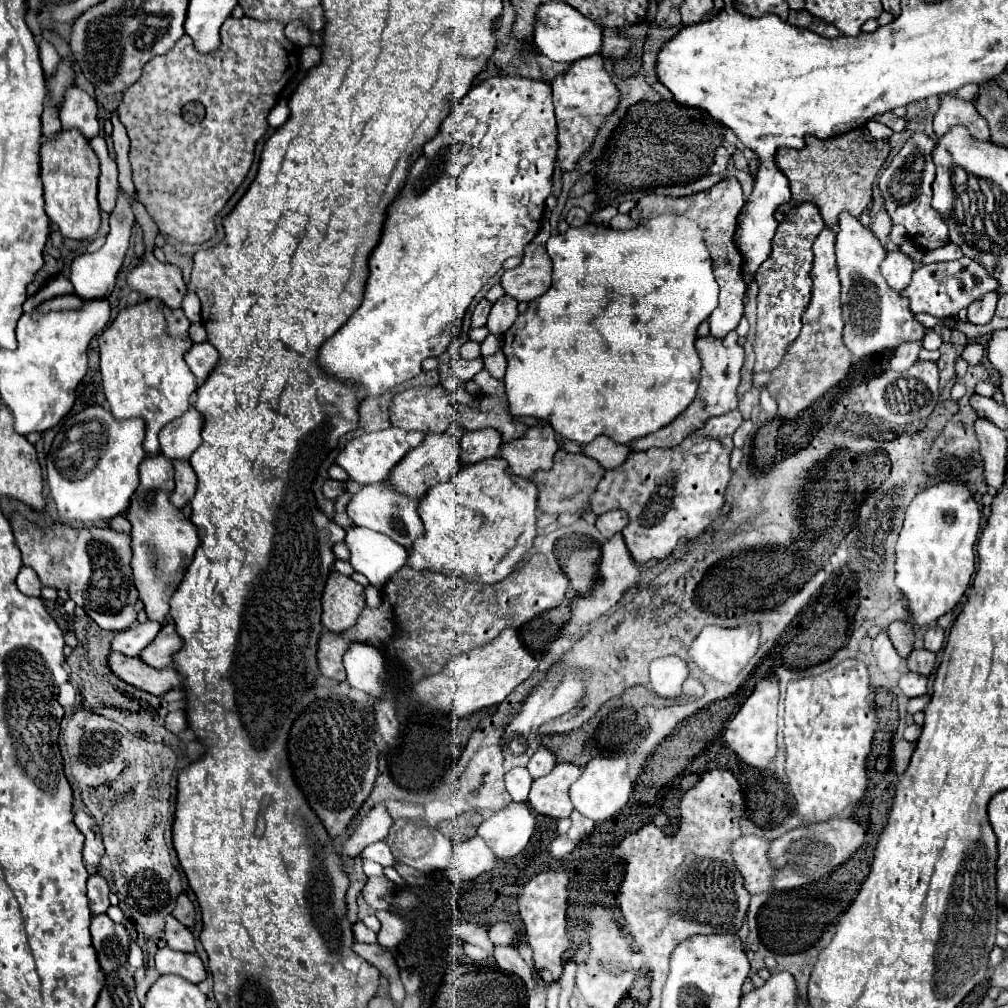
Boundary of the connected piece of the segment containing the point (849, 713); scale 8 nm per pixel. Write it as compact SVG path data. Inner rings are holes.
M844 660L822 676L808 676L788 684L784 712L786 774L792 780L790 788L798 802L798 812L808 822L822 822L866 794L866 756L876 728L864 662Z

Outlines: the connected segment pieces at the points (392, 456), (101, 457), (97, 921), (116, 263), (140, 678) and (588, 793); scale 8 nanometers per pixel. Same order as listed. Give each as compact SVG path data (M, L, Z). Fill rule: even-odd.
M386 428L386 430L378 430L378 432L368 432L362 436L352 438L346 448L338 454L336 464L340 468L344 468L350 476L350 480L358 482L358 484L372 484L372 482L382 482L386 480L386 476L390 474L390 470L412 450L422 442L424 434L418 430L402 430L402 428Z
M90 406L80 414L68 416L60 424L46 458L48 486L60 518L66 522L104 524L124 514L138 486L138 464L144 460L142 440L144 422L140 418L116 422L110 410L102 406Z
M100 914L92 916L90 932L98 962L106 974L114 972L128 960L130 938L122 924L114 924L106 914Z
M122 192L118 196L114 212L110 214L110 232L106 236L104 246L98 252L94 252L94 254L76 256L72 266L70 266L68 280L72 282L76 296L80 296L84 300L100 300L100 298L108 298L110 296L110 292L114 288L116 274L118 274L118 270L120 270L120 266L124 262L124 254L128 250L128 240L130 240L132 226L134 226L134 214L132 214L132 208L130 208L130 202L126 198L126 194Z
M112 652L110 658L110 668L112 672L120 674L120 678L140 690L146 690L150 694L162 696L168 690L174 688L182 688L184 686L184 678L180 678L180 672L174 666L156 670L148 664L144 664L138 656L126 656L120 652Z
M616 755L600 758L592 758L584 770L582 770L582 776L570 786L570 798L572 798L572 804L574 808L596 820L596 822L602 822L602 820L608 820L612 818L614 814L618 814L631 797L632 782L630 776L628 776L628 762L625 756Z

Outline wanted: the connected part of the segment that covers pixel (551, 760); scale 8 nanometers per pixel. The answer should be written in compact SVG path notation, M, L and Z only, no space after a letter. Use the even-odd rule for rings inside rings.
M540 746L540 748L536 750L536 754L534 754L534 756L530 758L530 762L528 762L528 772L530 772L532 778L538 778L538 776L548 774L548 772L554 768L554 764L556 764L554 754L552 754L550 750L546 750L544 746Z

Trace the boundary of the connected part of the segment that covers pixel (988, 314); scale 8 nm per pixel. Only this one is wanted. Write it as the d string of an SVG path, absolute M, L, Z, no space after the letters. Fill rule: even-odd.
M992 292L992 294L984 294L976 302L972 302L968 306L968 322L972 322L972 324L988 324L994 318L996 300L998 300L998 294Z

